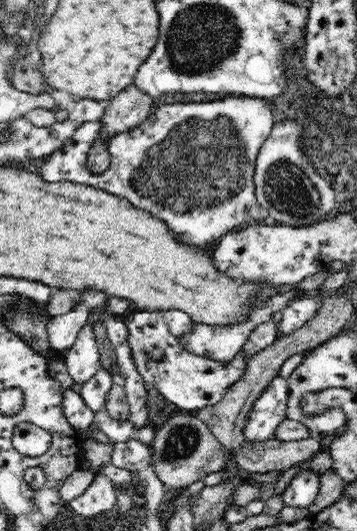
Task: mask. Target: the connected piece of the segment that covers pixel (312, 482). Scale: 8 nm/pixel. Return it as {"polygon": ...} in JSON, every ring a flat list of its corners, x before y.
{"polygon":[[303,468,282,493,284,505,309,507,315,501,320,488,320,476]]}

